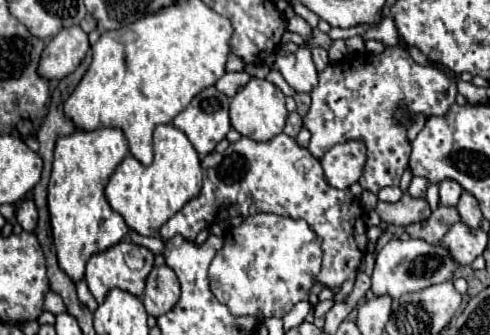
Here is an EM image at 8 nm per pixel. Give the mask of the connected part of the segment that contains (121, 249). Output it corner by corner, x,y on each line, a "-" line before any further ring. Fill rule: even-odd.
119,242
89,258
87,270
85,270
85,282
99,304
113,288
121,288
135,296
141,296
151,268
153,268
153,254
147,248
135,246
131,242
-
133,248
139,248
139,252
145,258
145,266
141,270
131,270
125,262
125,256

